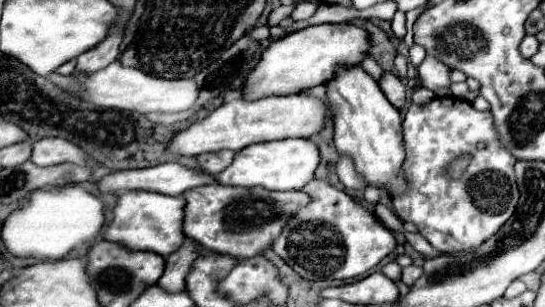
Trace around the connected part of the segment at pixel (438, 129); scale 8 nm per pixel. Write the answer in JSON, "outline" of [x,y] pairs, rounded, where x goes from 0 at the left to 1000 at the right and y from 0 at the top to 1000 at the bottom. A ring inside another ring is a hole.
{"outline":[[[800,316],[782,342],[752,342],[741,381],[741,466],[745,466],[745,531],[741,557],[752,590],[752,616],[741,635],[719,648],[723,687],[738,720],[752,720],[767,739],[771,765],[807,824],[840,824],[870,811],[899,779],[943,694],[950,661],[950,609],[943,577],[947,518],[910,459],[903,375],[895,362],[873,362],[859,329],[837,316]],[[877,466],[888,466],[888,485],[877,485]],[[862,498],[866,524],[851,577],[826,583],[818,570],[818,537],[833,511]]]}

